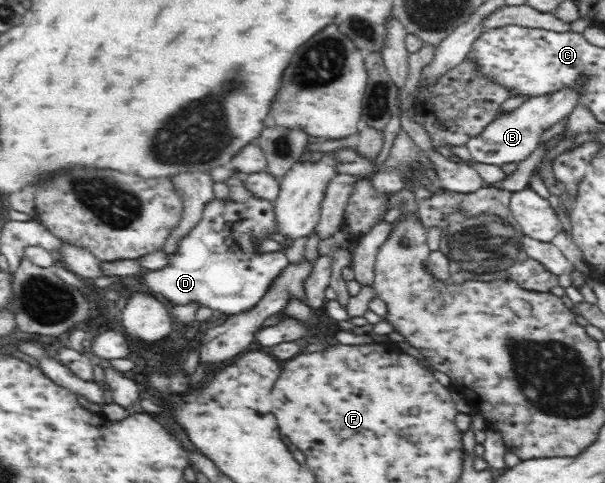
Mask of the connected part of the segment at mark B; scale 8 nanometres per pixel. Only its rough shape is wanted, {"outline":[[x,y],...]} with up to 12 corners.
{"outline":[[579,91],[527,99],[466,142],[473,161],[521,163]]}

